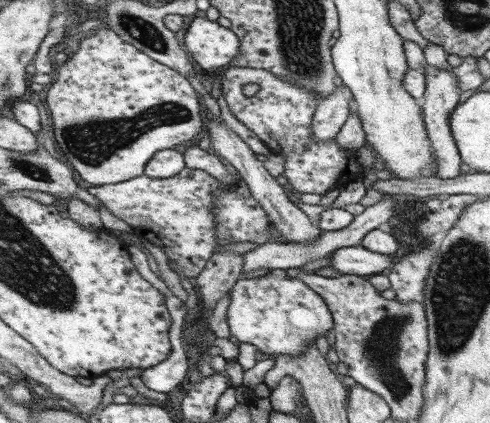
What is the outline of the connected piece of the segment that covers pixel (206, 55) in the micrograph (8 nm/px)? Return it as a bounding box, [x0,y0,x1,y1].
[184,17,241,70]

